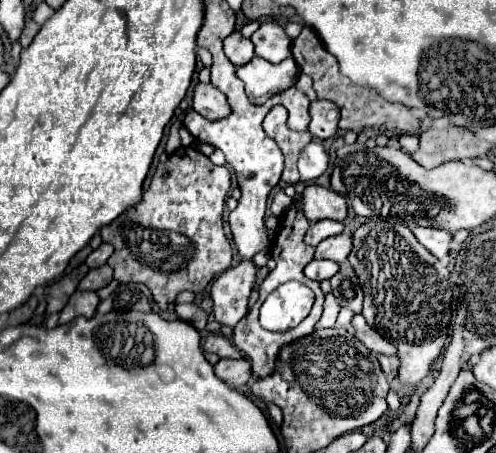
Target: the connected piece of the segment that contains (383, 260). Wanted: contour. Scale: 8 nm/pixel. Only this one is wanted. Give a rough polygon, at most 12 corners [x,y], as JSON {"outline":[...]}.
{"outline":[[366,221],[348,263],[366,323],[422,383],[448,341],[450,269]]}

